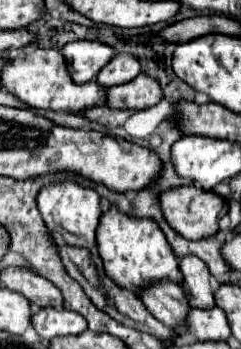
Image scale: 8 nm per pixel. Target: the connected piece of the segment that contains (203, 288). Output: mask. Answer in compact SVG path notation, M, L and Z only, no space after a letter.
M185 256L179 260L179 270L183 274L181 288L185 290L189 304L195 308L215 306L215 292L211 288L211 274L205 262L197 256Z

